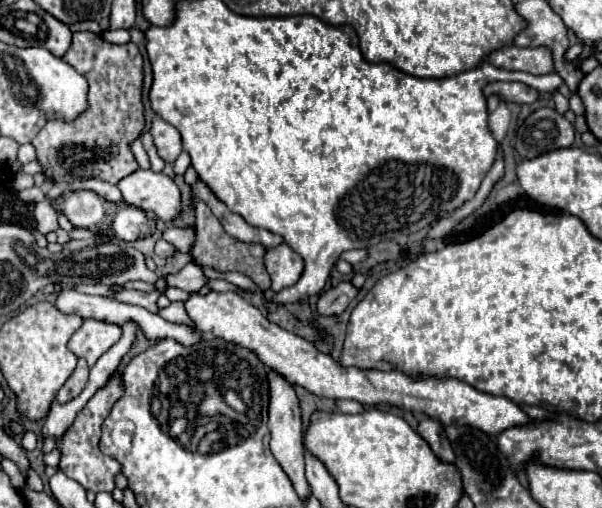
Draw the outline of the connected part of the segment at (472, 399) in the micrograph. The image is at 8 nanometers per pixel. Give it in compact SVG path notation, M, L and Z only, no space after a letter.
M211 291L207 295L191 293L185 301L185 309L189 317L195 321L197 329L205 335L223 337L229 343L247 347L257 353L257 357L273 371L279 371L289 383L301 385L319 397L331 399L355 399L363 405L391 405L409 413L421 413L431 419L441 421L443 425L469 425L481 429L487 435L497 435L503 429L513 425L525 425L531 419L521 411L517 403L507 397L489 395L477 391L475 387L453 379L453 377L433 377L433 375L409 375L405 371L377 371L377 369L357 369L343 367L333 361L331 355L325 355L315 349L315 345L295 333L281 329L271 323L257 307L247 303L237 293L217 293Z

